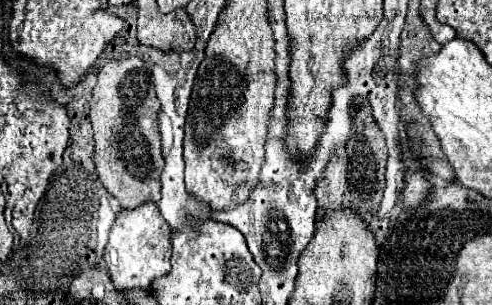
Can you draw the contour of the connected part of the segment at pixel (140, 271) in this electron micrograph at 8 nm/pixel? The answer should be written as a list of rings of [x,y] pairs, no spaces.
[[[143,203],[135,209],[119,211],[105,247],[105,263],[117,289],[149,287],[155,279],[169,273],[171,263],[171,227],[161,219],[155,203]]]

